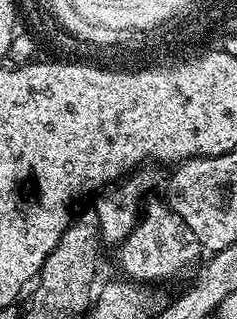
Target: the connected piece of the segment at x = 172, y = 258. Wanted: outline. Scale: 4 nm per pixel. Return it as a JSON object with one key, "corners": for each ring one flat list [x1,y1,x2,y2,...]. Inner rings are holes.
{"corners":[[151,198,144,204,140,222,133,233,118,246,119,263,130,280,146,283,153,279,171,279,181,274,203,253,203,248,193,229,186,225,177,213,173,213,164,200]]}

